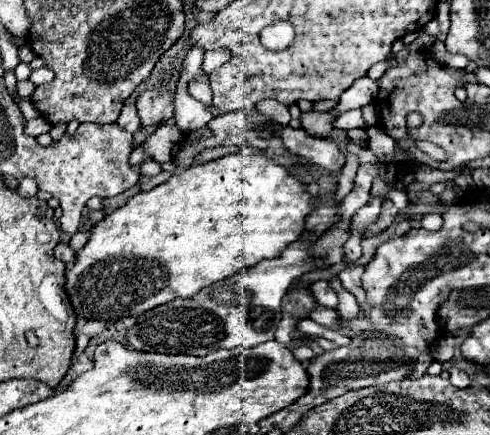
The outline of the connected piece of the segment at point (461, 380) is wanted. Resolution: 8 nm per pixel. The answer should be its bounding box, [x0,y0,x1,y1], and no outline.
[449,367,471,389]

